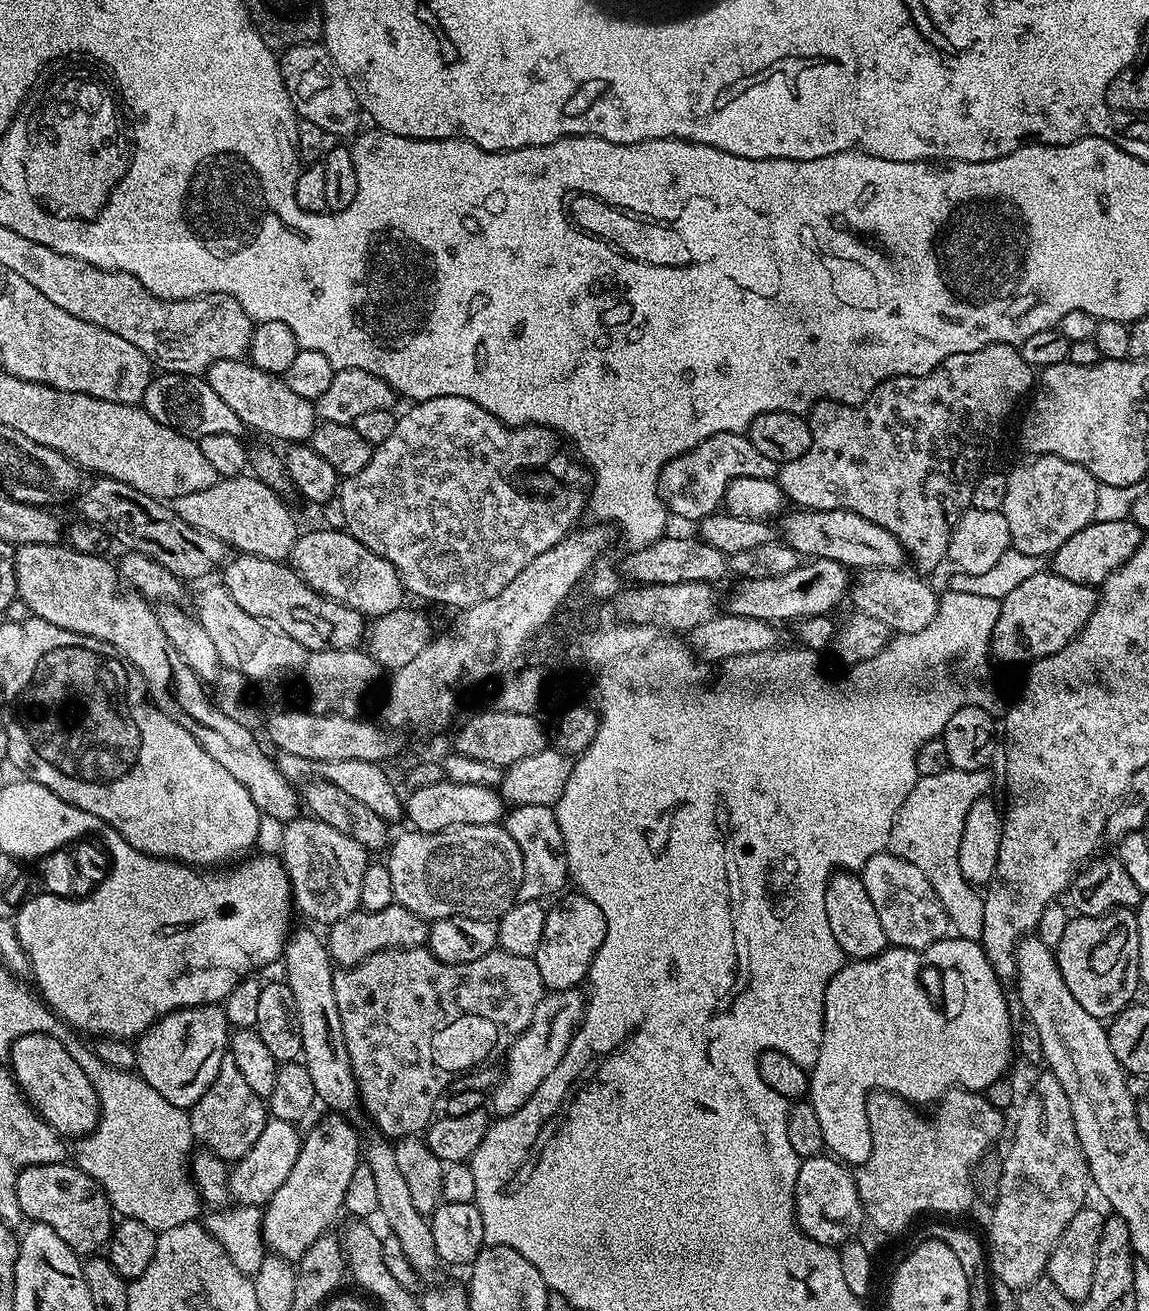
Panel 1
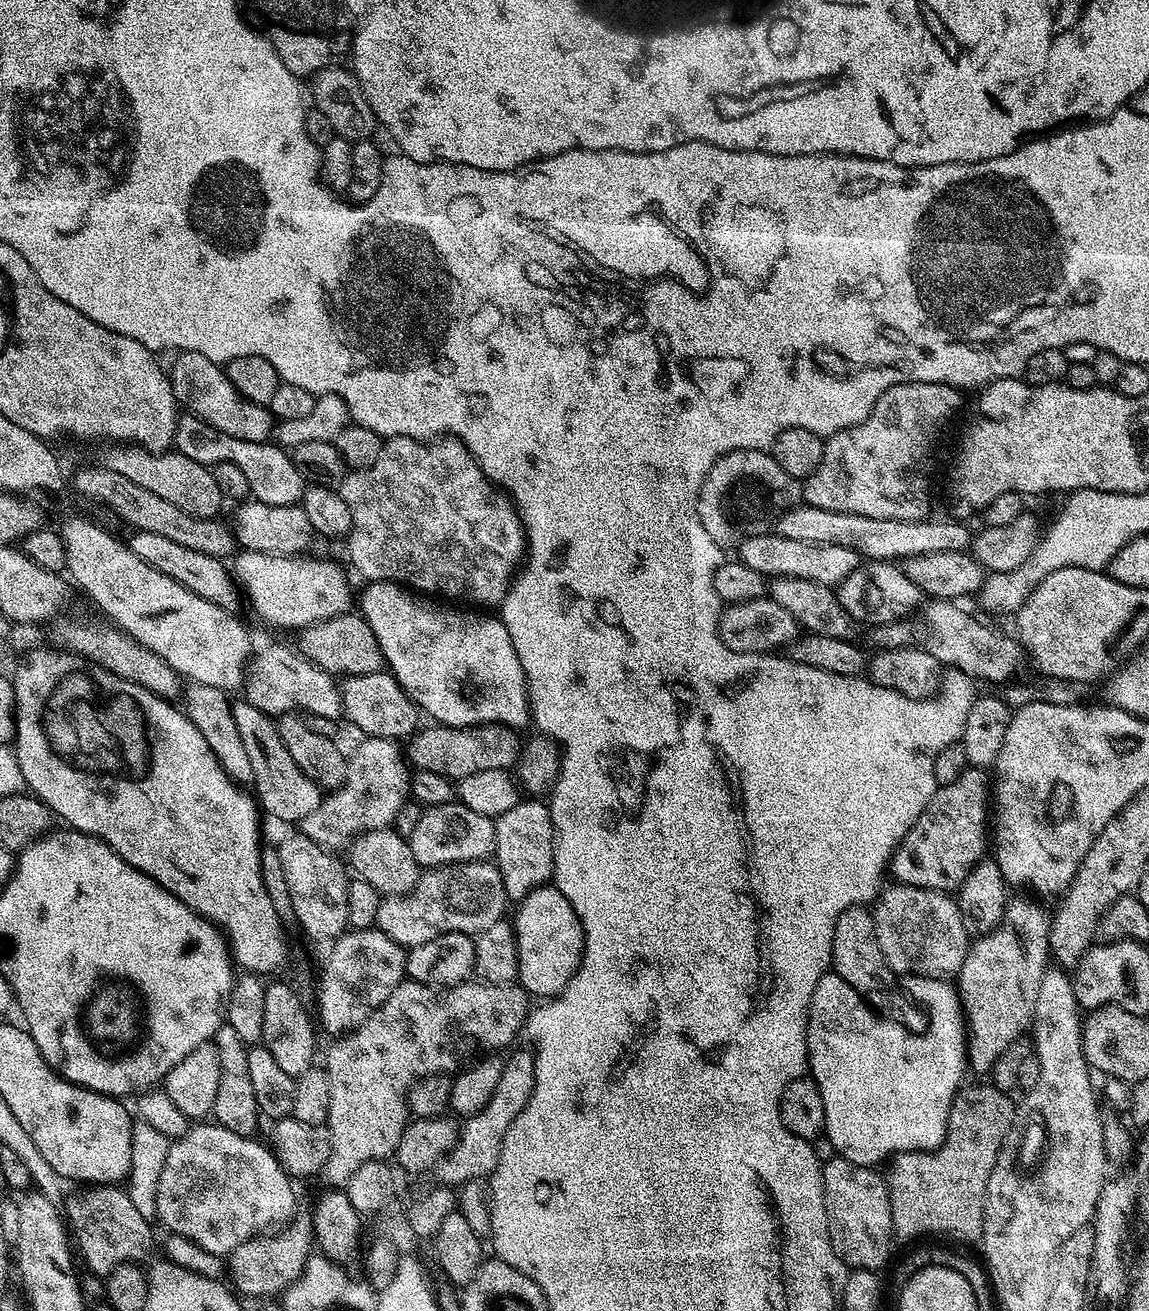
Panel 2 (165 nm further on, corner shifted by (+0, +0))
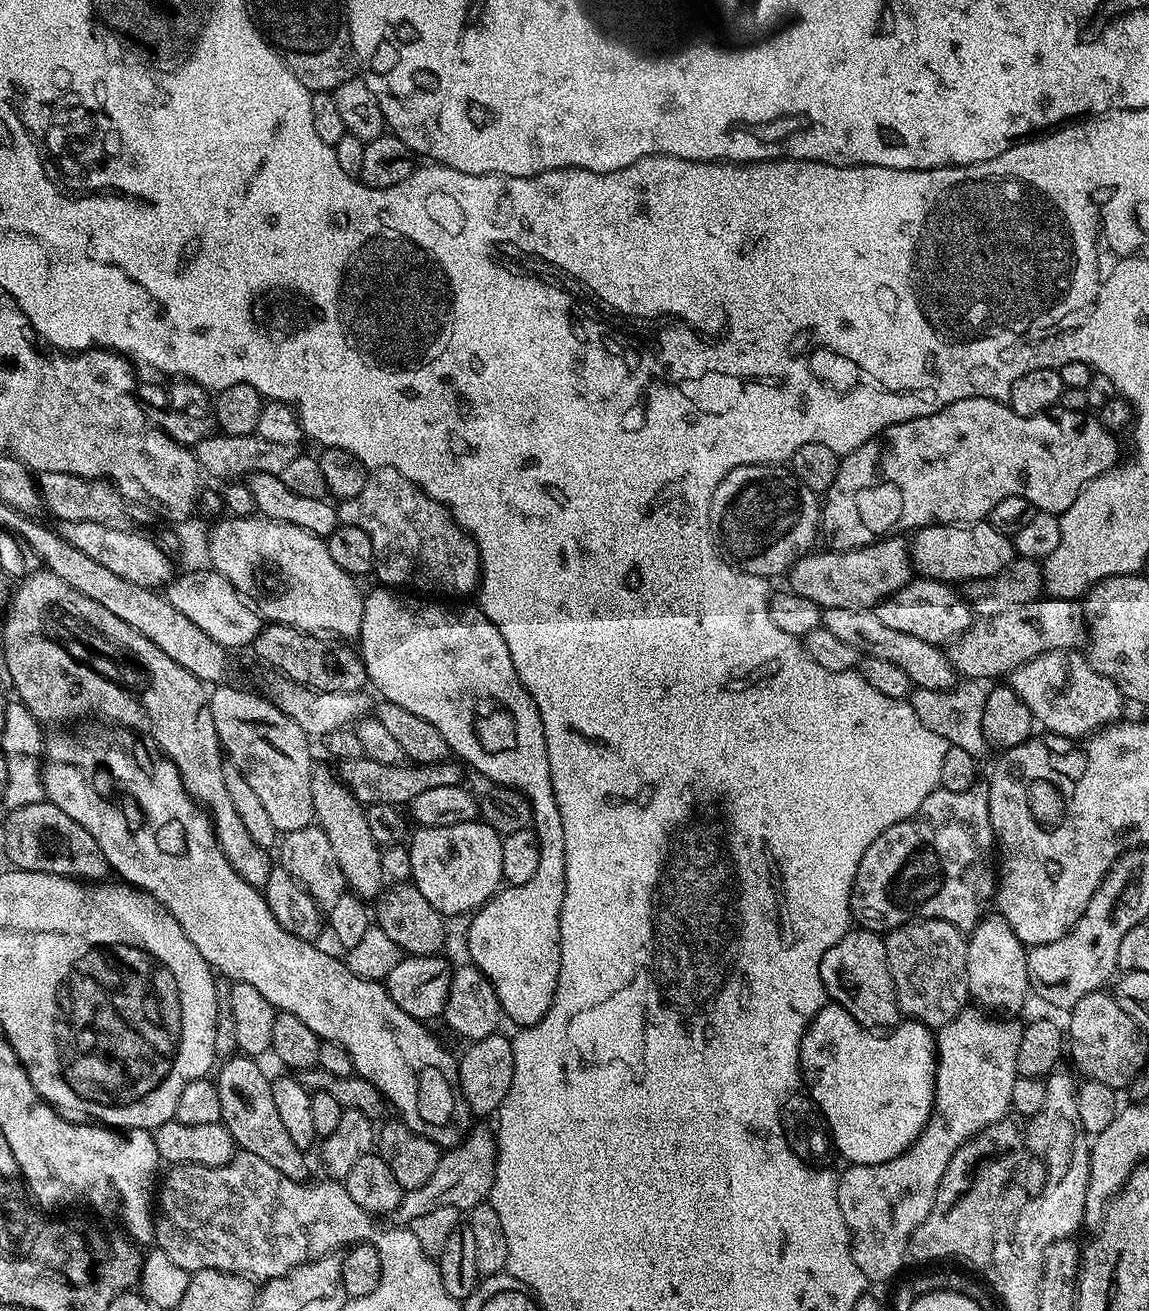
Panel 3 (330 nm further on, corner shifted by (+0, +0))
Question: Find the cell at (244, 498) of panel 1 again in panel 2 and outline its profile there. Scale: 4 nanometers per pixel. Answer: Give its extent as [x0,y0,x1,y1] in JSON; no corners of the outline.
[70,466,238,558]

